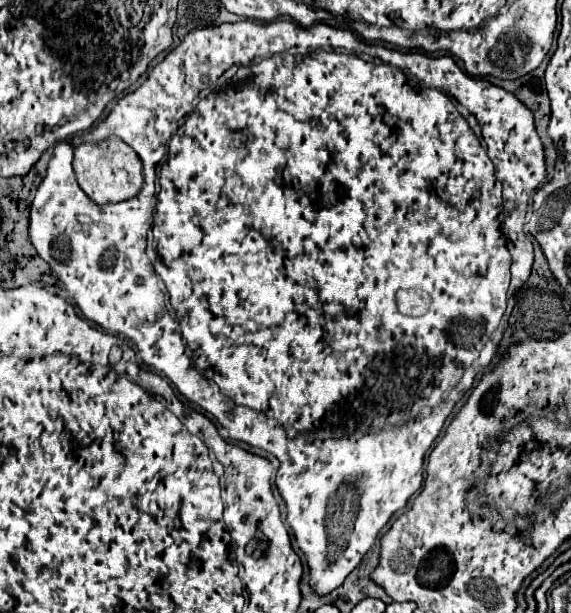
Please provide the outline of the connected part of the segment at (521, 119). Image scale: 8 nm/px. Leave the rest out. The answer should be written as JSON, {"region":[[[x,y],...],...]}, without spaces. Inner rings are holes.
{"region":[[[278,19],[278,21],[270,21],[270,23],[254,23],[254,21],[240,21],[240,23],[234,23],[234,25],[232,25],[232,23],[222,23],[222,25],[218,25],[218,27],[206,27],[206,29],[194,29],[194,31],[190,31],[190,33],[188,33],[188,35],[186,35],[186,37],[184,37],[184,41],[182,41],[182,43],[180,43],[180,45],[178,45],[178,47],[174,47],[174,49],[172,49],[172,51],[170,51],[170,53],[168,53],[168,55],[166,55],[166,57],[164,57],[164,61],[160,61],[160,63],[158,63],[158,65],[156,65],[156,67],[154,67],[154,69],[152,69],[152,71],[150,71],[150,75],[148,75],[148,79],[146,79],[146,81],[144,81],[144,83],[142,83],[142,85],[140,85],[140,87],[138,87],[138,89],[136,89],[136,91],[132,91],[132,93],[128,93],[128,95],[124,95],[124,97],[122,97],[122,99],[120,99],[120,101],[118,101],[118,103],[116,103],[116,105],[114,105],[114,109],[112,109],[112,111],[110,111],[110,115],[108,115],[108,117],[106,117],[106,119],[104,119],[104,121],[100,121],[100,123],[98,123],[98,125],[96,125],[96,127],[94,127],[94,129],[90,129],[90,131],[88,131],[88,133],[84,133],[84,135],[78,135],[78,137],[72,137],[72,139],[70,139],[70,141],[62,141],[62,143],[58,143],[58,145],[56,145],[56,147],[54,147],[54,155],[52,155],[52,159],[50,159],[50,163],[48,163],[48,175],[46,175],[46,179],[44,179],[44,181],[42,181],[42,185],[40,185],[40,189],[38,189],[38,191],[36,191],[36,197],[34,197],[34,201],[32,201],[32,209],[30,209],[30,241],[32,241],[32,245],[34,245],[34,247],[36,247],[36,251],[38,251],[38,255],[40,255],[40,257],[42,257],[42,259],[44,259],[44,261],[46,261],[46,263],[48,263],[48,265],[50,265],[50,267],[52,267],[52,271],[54,271],[54,273],[56,273],[56,275],[58,275],[58,279],[60,279],[60,281],[62,281],[62,285],[64,285],[64,287],[66,287],[66,291],[68,291],[68,295],[70,295],[70,297],[72,297],[72,299],[74,299],[74,303],[76,303],[76,305],[78,305],[78,307],[80,307],[80,311],[82,311],[82,315],[84,315],[84,317],[86,317],[86,319],[90,319],[90,321],[94,321],[94,323],[98,323],[98,325],[100,325],[100,327],[104,327],[104,329],[108,329],[108,331],[110,331],[110,333],[118,333],[118,335],[124,335],[124,337],[128,337],[128,339],[130,339],[130,341],[132,341],[132,343],[134,343],[134,345],[136,345],[136,347],[138,347],[138,353],[140,353],[140,359],[142,359],[142,363],[144,363],[144,365],[148,365],[148,367],[150,367],[150,369],[154,369],[154,371],[156,371],[156,373],[162,373],[162,375],[166,375],[166,377],[168,377],[168,379],[170,379],[170,381],[172,381],[172,383],[174,383],[174,385],[176,385],[176,387],[178,387],[178,391],[180,391],[180,393],[182,393],[182,395],[184,395],[184,397],[186,397],[186,399],[190,399],[190,401],[192,401],[192,403],[196,403],[196,405],[198,405],[198,407],[200,407],[200,409],[202,409],[202,411],[206,411],[206,413],[210,413],[210,415],[214,415],[214,417],[216,417],[216,419],[218,419],[218,423],[220,423],[220,425],[222,425],[222,427],[224,427],[224,429],[228,429],[228,435],[230,435],[230,437],[232,437],[232,439],[236,439],[236,441],[244,441],[244,443],[248,443],[248,445],[254,445],[254,447],[260,447],[260,449],[266,449],[266,451],[268,451],[268,453],[272,453],[272,455],[274,455],[274,457],[276,457],[276,459],[278,459],[278,461],[280,461],[280,473],[278,473],[278,477],[276,477],[276,487],[278,487],[278,491],[280,491],[280,495],[282,495],[282,499],[284,499],[284,503],[286,503],[286,521],[288,521],[288,523],[290,523],[290,527],[292,527],[292,531],[294,531],[294,537],[296,537],[296,541],[298,541],[298,547],[300,547],[300,551],[302,551],[302,553],[304,553],[304,555],[306,555],[306,559],[308,559],[308,569],[310,569],[310,575],[308,575],[308,585],[310,585],[310,587],[312,587],[312,591],[314,591],[314,593],[316,593],[316,595],[318,595],[318,597],[324,597],[324,595],[328,595],[328,593],[330,593],[330,591],[334,591],[334,589],[336,589],[336,587],[340,587],[340,585],[342,585],[342,583],[344,583],[344,579],[346,579],[346,575],[348,575],[348,573],[350,573],[350,571],[352,571],[352,569],[354,569],[354,567],[356,567],[356,565],[358,565],[358,563],[360,563],[360,561],[362,561],[362,557],[364,557],[364,553],[366,553],[366,551],[368,551],[368,549],[370,549],[370,547],[372,547],[372,545],[374,545],[374,541],[376,541],[376,537],[378,537],[378,533],[380,533],[380,529],[382,529],[382,527],[384,527],[384,525],[386,525],[386,523],[388,523],[388,519],[390,519],[390,517],[392,517],[392,515],[394,515],[394,513],[396,513],[396,511],[400,511],[400,509],[404,509],[404,505],[406,505],[406,501],[408,501],[408,499],[410,499],[410,495],[414,495],[414,493],[416,493],[416,491],[418,491],[418,489],[420,489],[420,487],[422,487],[422,481],[424,481],[424,455],[426,455],[426,451],[428,451],[428,449],[430,449],[430,445],[432,445],[432,443],[434,443],[434,439],[436,439],[436,437],[438,437],[438,433],[440,433],[440,429],[443,429],[443,427],[444,427],[444,425],[445,425],[445,422],[446,422],[446,417],[448,417],[448,415],[453,415],[453,414],[454,414],[454,415],[455,415],[455,414],[456,414],[456,413],[458,413],[458,411],[460,411],[460,409],[461,409],[461,408],[462,408],[462,407],[463,407],[463,405],[464,405],[464,403],[465,403],[465,402],[466,402],[466,400],[467,400],[467,399],[466,399],[466,398],[467,398],[467,396],[468,396],[468,394],[469,394],[469,392],[470,392],[470,391],[471,391],[471,390],[472,390],[472,388],[473,388],[473,385],[474,385],[474,381],[473,381],[473,383],[471,383],[471,382],[470,382],[470,380],[468,380],[468,379],[464,379],[464,376],[465,376],[465,378],[466,378],[466,377],[468,377],[468,376],[469,376],[469,375],[470,375],[470,376],[471,376],[471,373],[470,373],[470,374],[469,374],[469,373],[468,373],[468,367],[470,367],[470,365],[472,365],[472,363],[474,363],[474,361],[476,361],[476,355],[480,355],[480,351],[482,351],[482,347],[484,347],[484,345],[486,345],[486,341],[488,341],[488,337],[490,337],[490,333],[492,333],[492,331],[494,331],[494,329],[496,329],[496,327],[498,327],[498,323],[500,323],[500,319],[502,319],[502,320],[501,320],[501,323],[500,323],[500,325],[499,325],[499,327],[498,327],[498,329],[500,329],[500,327],[502,327],[502,337],[503,337],[503,333],[504,333],[504,331],[505,331],[505,329],[506,329],[506,327],[507,327],[507,320],[508,320],[508,319],[509,319],[509,316],[510,316],[510,312],[505,312],[505,314],[504,314],[504,309],[506,309],[506,291],[508,291],[508,293],[509,293],[509,296],[508,296],[508,297],[509,297],[509,298],[511,298],[511,297],[513,297],[513,296],[514,296],[514,293],[516,293],[516,291],[518,291],[518,287],[522,287],[522,285],[524,285],[524,281],[526,281],[526,279],[528,279],[528,275],[530,275],[530,269],[532,269],[532,261],[534,261],[534,255],[532,255],[532,243],[530,243],[530,241],[528,241],[528,239],[526,239],[526,235],[524,235],[524,231],[522,231],[522,225],[524,225],[524,215],[526,215],[526,209],[528,209],[528,199],[530,199],[530,195],[532,195],[532,193],[534,193],[534,191],[536,191],[536,189],[538,189],[538,187],[540,187],[540,185],[542,185],[542,183],[544,183],[544,179],[546,179],[546,165],[544,165],[544,147],[542,147],[542,141],[540,141],[540,137],[538,137],[538,133],[536,133],[536,129],[534,129],[534,117],[532,117],[532,111],[530,111],[530,109],[528,109],[528,107],[526,107],[526,105],[524,105],[524,103],[520,103],[520,101],[518,101],[518,99],[516,99],[516,97],[514,97],[514,95],[512,95],[512,93],[508,93],[508,91],[504,91],[504,89],[502,89],[502,87],[496,87],[496,85],[492,85],[492,83],[488,83],[488,81],[484,81],[484,79],[474,79],[474,77],[468,77],[468,73],[464,73],[464,71],[462,71],[462,69],[460,69],[460,67],[458,67],[458,65],[456,65],[456,61],[454,61],[454,59],[452,59],[452,57],[448,57],[448,55],[444,55],[444,57],[430,57],[430,55],[426,55],[426,53],[418,53],[418,51],[412,51],[412,53],[404,53],[404,51],[394,51],[394,49],[392,49],[392,51],[390,51],[390,49],[386,49],[386,47],[382,47],[382,45],[366,45],[366,43],[364,43],[364,41],[362,41],[362,39],[358,39],[358,37],[356,37],[356,35],[354,35],[354,33],[350,33],[350,31],[340,31],[340,29],[334,29],[334,27],[328,27],[328,25],[322,25],[322,23],[318,23],[318,25],[312,25],[312,27],[300,27],[300,25],[296,25],[296,23],[292,23],[292,21],[284,21],[284,19]],[[296,45],[302,45],[302,47],[306,47],[306,49],[308,49],[308,47],[334,47],[334,49],[336,49],[336,47],[344,47],[344,49],[348,49],[348,51],[352,51],[352,53],[356,53],[356,55],[352,55],[352,53],[338,53],[338,51],[324,51],[324,49],[316,49],[316,51],[310,51],[310,53],[304,53],[304,55],[302,55],[302,53],[292,53],[292,51],[288,51],[288,49],[290,49],[290,47],[296,47]],[[362,53],[364,53],[364,55],[370,55],[370,57],[378,57],[378,59],[384,59],[384,61],[388,61],[388,63],[390,63],[390,65],[394,65],[394,67],[388,67],[388,65],[386,65],[386,63],[380,63],[380,65],[374,65],[374,63],[368,63],[368,61],[364,61],[364,59],[362,59],[362,57],[360,57],[360,55],[362,55]],[[232,65],[244,65],[244,69],[238,69],[238,71],[228,71],[228,69],[230,69],[230,67],[232,67]],[[440,91],[442,91],[442,93],[446,93],[446,95],[448,95],[448,97],[452,97],[452,99],[456,99],[456,101],[458,101],[458,103],[460,103],[460,105],[464,105],[464,107],[466,107],[466,109],[468,109],[468,111],[470,111],[470,113],[472,113],[472,115],[474,115],[474,117],[476,117],[476,121],[478,121],[478,125],[480,125],[480,131],[482,131],[482,141],[484,141],[484,143],[486,143],[486,147],[482,147],[482,141],[480,141],[480,139],[478,139],[478,137],[476,137],[476,135],[474,135],[474,133],[472,133],[472,129],[470,129],[470,127],[468,127],[468,123],[466,123],[466,119],[464,119],[464,117],[462,117],[462,115],[460,115],[460,113],[458,113],[458,111],[456,111],[456,107],[454,107],[454,103],[452,103],[452,99],[448,99],[448,97],[446,97],[446,95],[440,95]],[[182,105],[190,105],[190,113],[192,113],[192,115],[186,115],[186,117],[184,117],[184,119],[180,119],[180,127],[178,127],[178,117],[180,117],[180,107],[182,107]],[[102,137],[120,137],[120,139],[122,139],[122,141],[124,141],[124,143],[128,143],[128,145],[130,145],[130,147],[132,147],[132,149],[136,149],[136,155],[138,155],[138,157],[140,157],[140,161],[142,161],[142,165],[144,165],[144,185],[146,185],[146,187],[142,187],[142,191],[140,191],[140,193],[138,193],[138,195],[136,195],[136,197],[134,197],[134,201],[122,201],[122,202],[119,202],[119,203],[120,203],[120,205],[98,205],[98,203],[94,203],[94,201],[90,201],[90,199],[88,199],[88,197],[86,197],[86,195],[84,195],[84,191],[82,191],[82,189],[80,189],[80,185],[78,185],[78,183],[76,183],[76,177],[74,177],[74,171],[72,171],[72,151],[74,151],[74,147],[76,147],[76,145],[78,145],[78,143],[82,143],[82,141],[100,141],[100,139],[102,139]],[[160,161],[162,161],[162,169],[160,169],[160,187],[162,187],[162,189],[160,189],[160,193],[158,193],[158,205],[156,205],[156,193],[155,193],[155,183],[154,183],[154,181],[155,181],[155,180],[156,180],[156,165],[158,165],[158,163],[160,163]],[[496,177],[498,177],[498,181],[500,181],[500,183],[502,183],[502,194],[503,194],[503,199],[504,199],[504,204],[503,204],[503,207],[502,207],[502,227],[504,227],[504,233],[506,233],[506,235],[508,235],[508,239],[510,239],[510,241],[512,241],[512,245],[514,245],[514,249],[516,249],[516,251],[512,251],[512,255],[514,255],[514,263],[512,263],[512,255],[510,255],[510,251],[508,251],[508,249],[506,249],[506,239],[504,239],[504,235],[502,235],[502,229],[500,229],[500,199],[498,199],[498,197],[496,197],[496,193],[492,193],[492,189],[494,189],[494,185],[496,185]],[[153,213],[154,213],[154,249],[156,249],[156,253],[158,253],[158,263],[156,263],[156,271],[154,271],[154,267],[152,267],[152,263],[150,263],[150,259],[148,259],[148,255],[146,255],[146,233],[148,233],[148,229],[150,229],[150,225],[152,225],[152,221],[153,221]],[[164,285],[166,285],[166,289],[168,289],[168,295],[170,295],[170,305],[172,305],[172,307],[174,307],[174,311],[176,311],[176,315],[178,315],[178,319],[166,319],[166,297],[164,297]],[[398,289],[424,289],[424,291],[426,291],[426,293],[430,293],[430,297],[432,297],[432,305],[430,305],[430,309],[428,309],[428,311],[426,311],[426,315],[422,315],[422,317],[406,317],[406,315],[400,315],[400,313],[398,313],[398,309],[396,309],[396,301],[394,301],[394,295],[396,295],[396,291],[398,291]],[[456,365],[458,365],[458,366],[460,366],[460,367],[462,367],[462,368],[463,368],[463,369],[464,369],[464,373],[465,373],[465,374],[464,374],[464,373],[463,373],[463,376],[462,376],[462,378],[463,378],[463,379],[462,379],[462,378],[461,378],[461,379],[460,379],[460,382],[459,382],[459,383],[458,383],[458,385],[457,385],[457,386],[456,386]]]}

